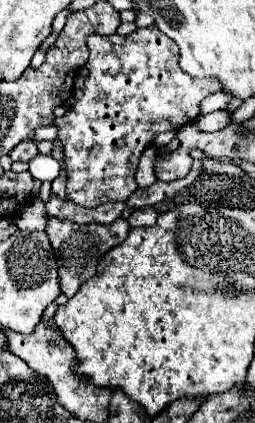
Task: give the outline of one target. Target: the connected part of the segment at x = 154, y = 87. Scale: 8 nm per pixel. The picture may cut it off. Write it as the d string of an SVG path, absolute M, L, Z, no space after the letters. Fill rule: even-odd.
M150 26L150 28L136 28L132 34L128 36L118 36L118 34L112 34L112 36L98 36L98 34L92 34L88 38L88 48L90 48L90 60L88 60L88 80L84 84L84 94L80 100L76 100L72 104L72 108L62 116L62 118L56 118L52 124L58 128L58 136L56 140L62 144L62 152L64 152L64 170L66 170L66 194L68 198L78 204L78 206L86 206L86 208L96 208L104 202L112 202L112 200L128 200L128 196L138 188L138 184L134 182L134 172L136 172L136 166L138 166L138 160L144 152L146 146L152 144L152 140L156 138L156 134L160 132L166 132L166 130L180 130L184 124L190 124L192 120L198 118L200 110L200 102L218 92L220 90L220 82L212 80L212 78L194 78L194 76L188 76L186 72L182 72L178 68L178 50L176 50L176 44L164 36L156 26Z

